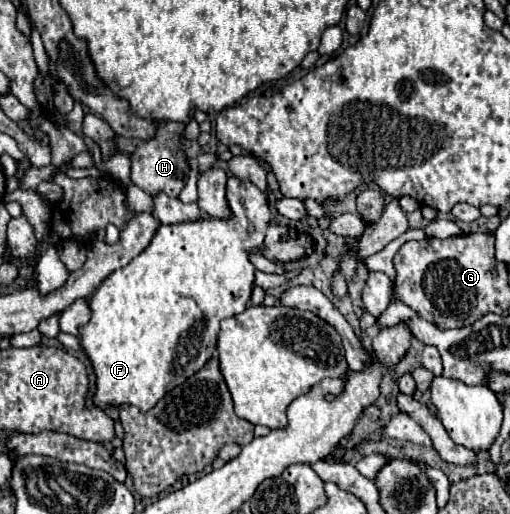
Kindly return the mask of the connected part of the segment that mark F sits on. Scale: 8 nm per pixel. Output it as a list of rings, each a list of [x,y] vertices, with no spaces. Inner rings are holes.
[[[229,177],[227,179],[227,205],[231,211],[229,219],[217,219],[217,217],[203,217],[199,221],[187,221],[187,223],[175,223],[175,225],[159,225],[159,229],[155,231],[151,243],[135,257],[131,259],[129,265],[113,271],[99,287],[97,291],[91,295],[89,303],[91,303],[91,319],[87,325],[81,327],[81,343],[85,353],[89,355],[89,359],[93,361],[95,367],[95,375],[97,375],[97,393],[95,393],[95,405],[97,407],[107,407],[107,405],[135,405],[141,411],[149,411],[169,389],[177,387],[179,383],[185,383],[191,375],[195,375],[215,353],[215,345],[217,345],[217,333],[219,333],[219,323],[227,317],[239,315],[243,313],[243,309],[247,309],[247,303],[251,299],[251,291],[253,291],[253,281],[255,281],[255,265],[249,261],[251,253],[257,253],[263,245],[265,233],[269,223],[273,221],[273,213],[267,201],[267,195],[261,193],[251,181],[239,181],[239,177]]]

